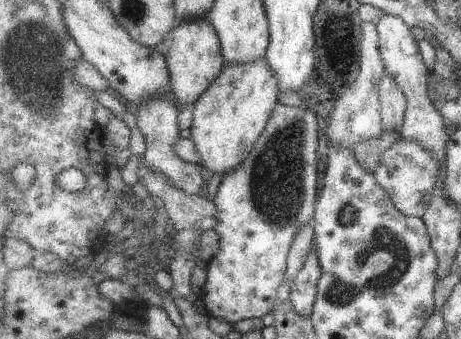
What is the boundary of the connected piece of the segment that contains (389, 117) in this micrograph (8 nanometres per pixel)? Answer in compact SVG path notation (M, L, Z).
M384 70L382 84L380 84L379 97L381 104L381 117L387 132L399 135L405 123L405 114L408 108L408 100L401 86L390 76L388 70Z

